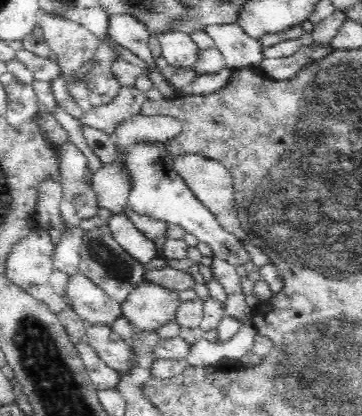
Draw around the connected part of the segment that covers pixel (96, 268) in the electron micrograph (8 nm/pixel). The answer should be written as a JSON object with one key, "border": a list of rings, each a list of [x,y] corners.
{"border":[[[107,223],[91,231],[84,232],[79,251],[81,259],[78,273],[87,276],[93,283],[105,290],[109,297],[112,297],[120,304],[129,297],[133,289],[145,280],[148,269],[162,269],[169,266],[167,259],[162,256],[155,257],[146,266],[137,261],[125,251],[124,247],[121,247],[120,243],[117,243]]]}

